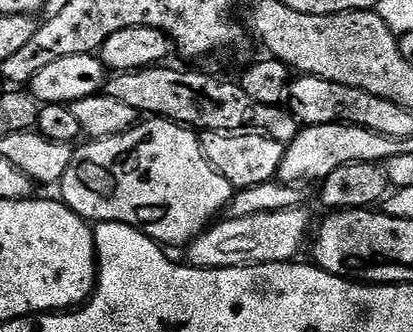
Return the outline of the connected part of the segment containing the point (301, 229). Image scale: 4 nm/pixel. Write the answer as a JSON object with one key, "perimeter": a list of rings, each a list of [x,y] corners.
{"perimeter":[[[299,207],[247,217],[233,217],[225,219],[226,221],[219,220],[189,242],[185,250],[185,260],[196,269],[231,269],[251,263],[267,265],[294,261],[302,249],[302,244],[305,241],[307,244],[312,233],[312,221],[310,225],[310,217],[304,210],[305,208]]]}

